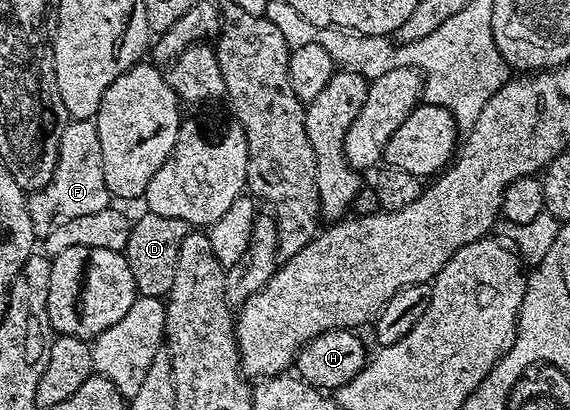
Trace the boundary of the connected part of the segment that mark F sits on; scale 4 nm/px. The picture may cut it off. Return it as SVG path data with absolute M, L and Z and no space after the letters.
M68 120L61 135L61 147L53 177L43 189L34 190L27 199L27 211L36 238L42 239L69 219L81 219L81 215L97 215L97 211L112 204L111 192L105 187L101 167L101 139L97 139L94 120Z

